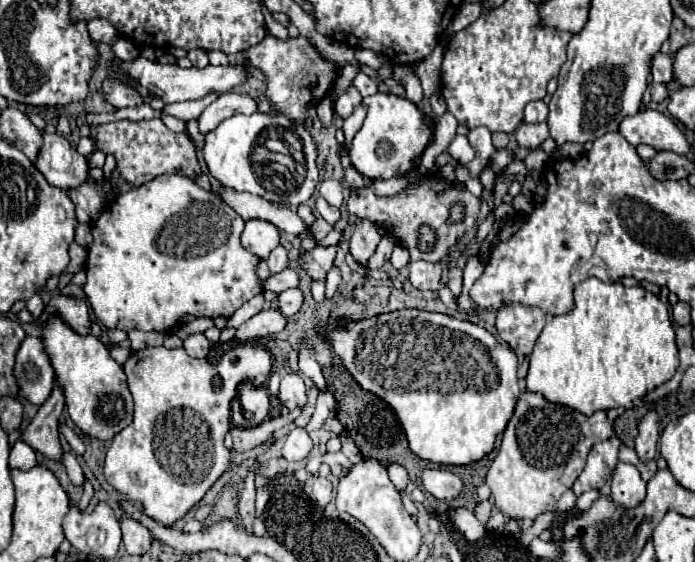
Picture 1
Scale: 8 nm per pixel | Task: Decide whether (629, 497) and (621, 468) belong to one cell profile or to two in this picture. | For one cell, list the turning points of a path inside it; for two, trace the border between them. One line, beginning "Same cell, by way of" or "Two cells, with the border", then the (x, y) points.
Same cell, by way of (628, 483)

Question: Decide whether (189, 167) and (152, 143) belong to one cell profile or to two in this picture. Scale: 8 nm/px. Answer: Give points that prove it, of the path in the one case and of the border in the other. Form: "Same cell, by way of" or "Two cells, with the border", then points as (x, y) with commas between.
Same cell, by way of (172, 153)

